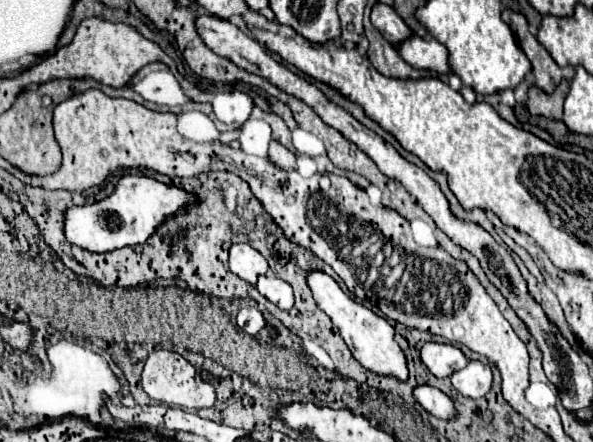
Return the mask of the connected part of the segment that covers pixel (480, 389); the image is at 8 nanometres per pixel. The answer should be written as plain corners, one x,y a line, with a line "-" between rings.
470,360
466,368
454,372
452,376
452,386
466,398
482,398
492,384
492,370
490,366
478,362
478,360

